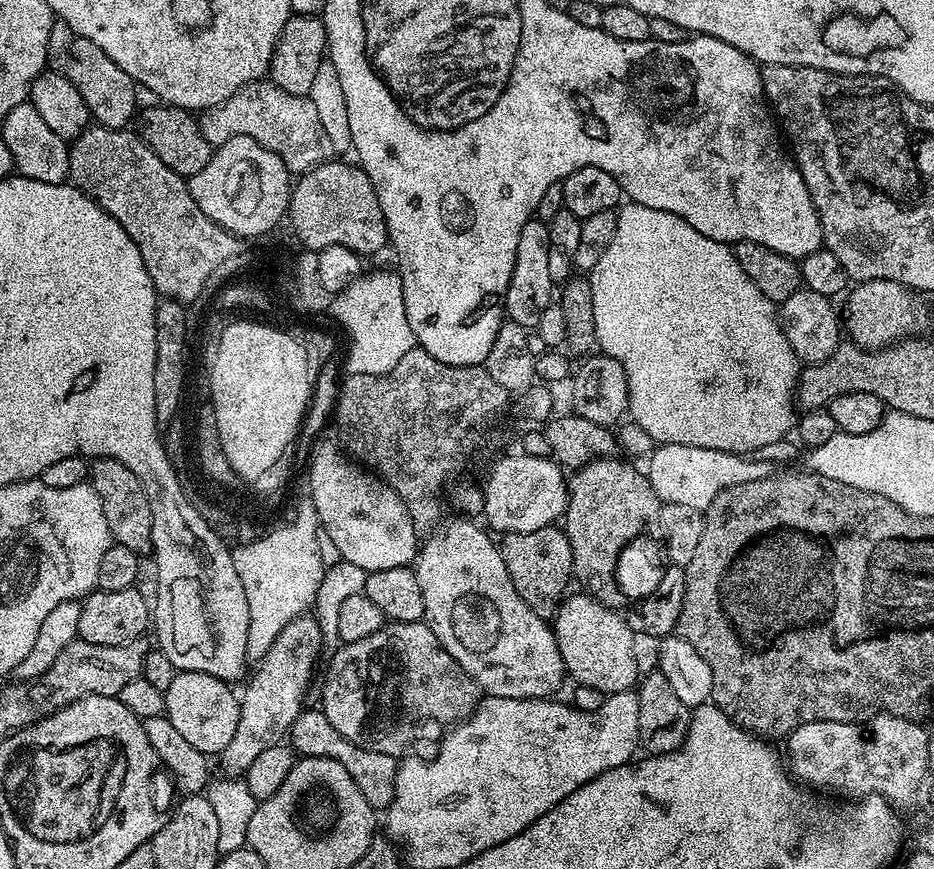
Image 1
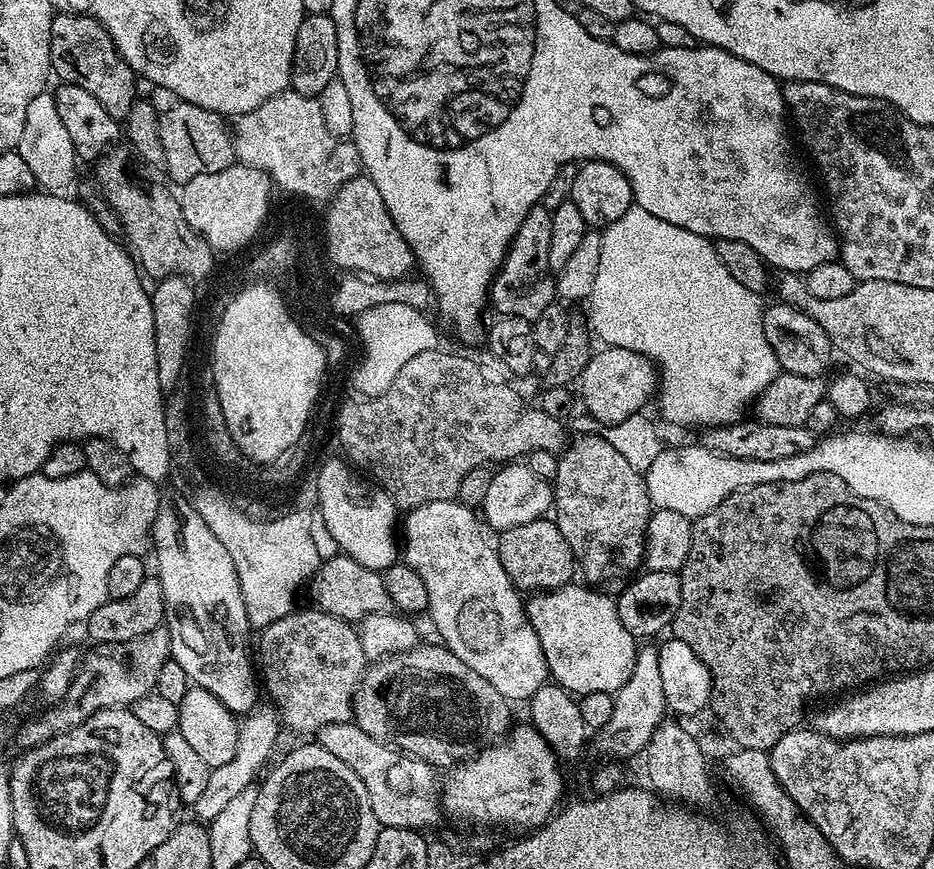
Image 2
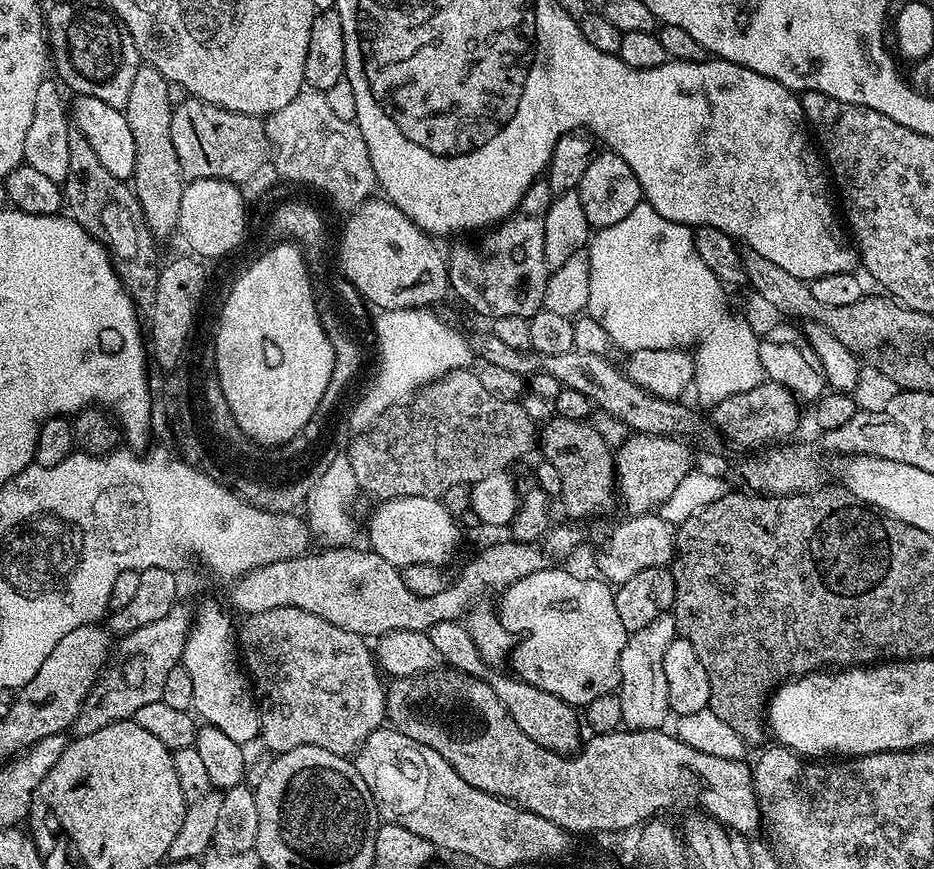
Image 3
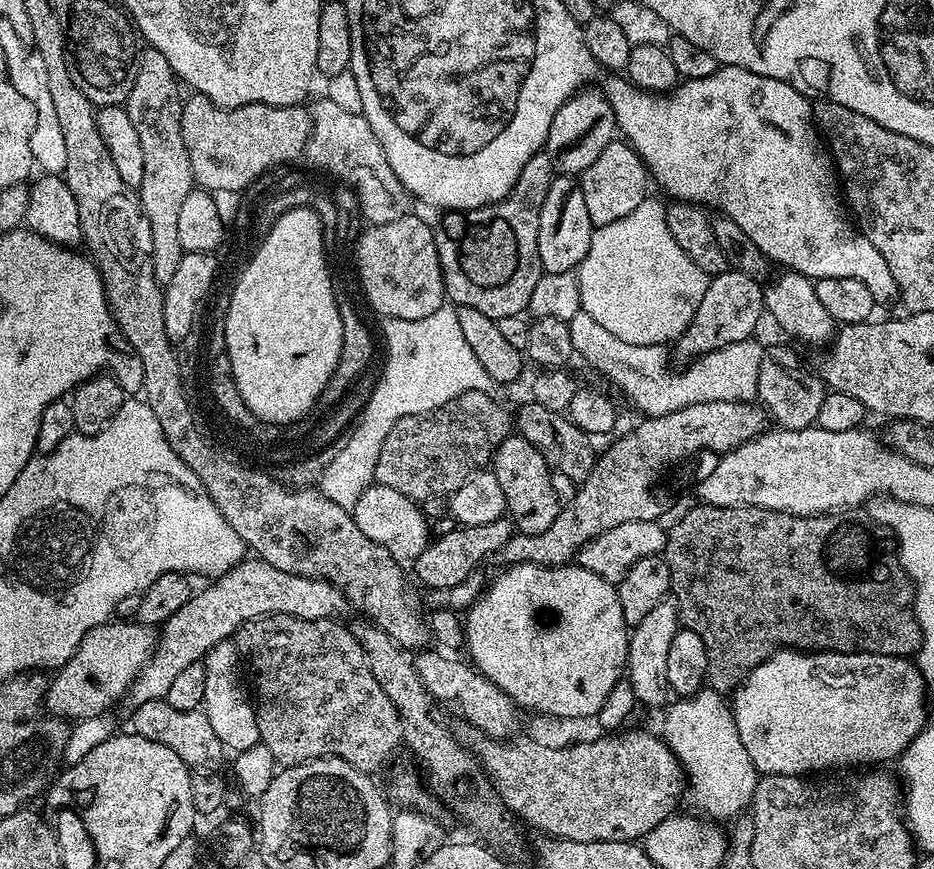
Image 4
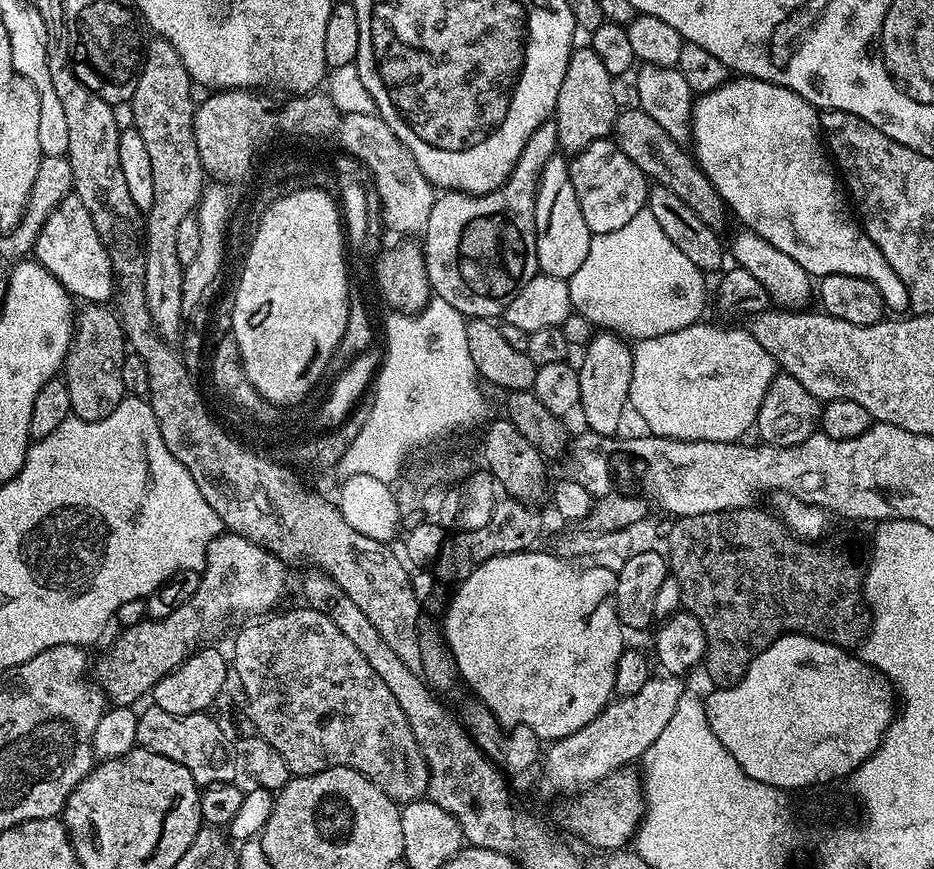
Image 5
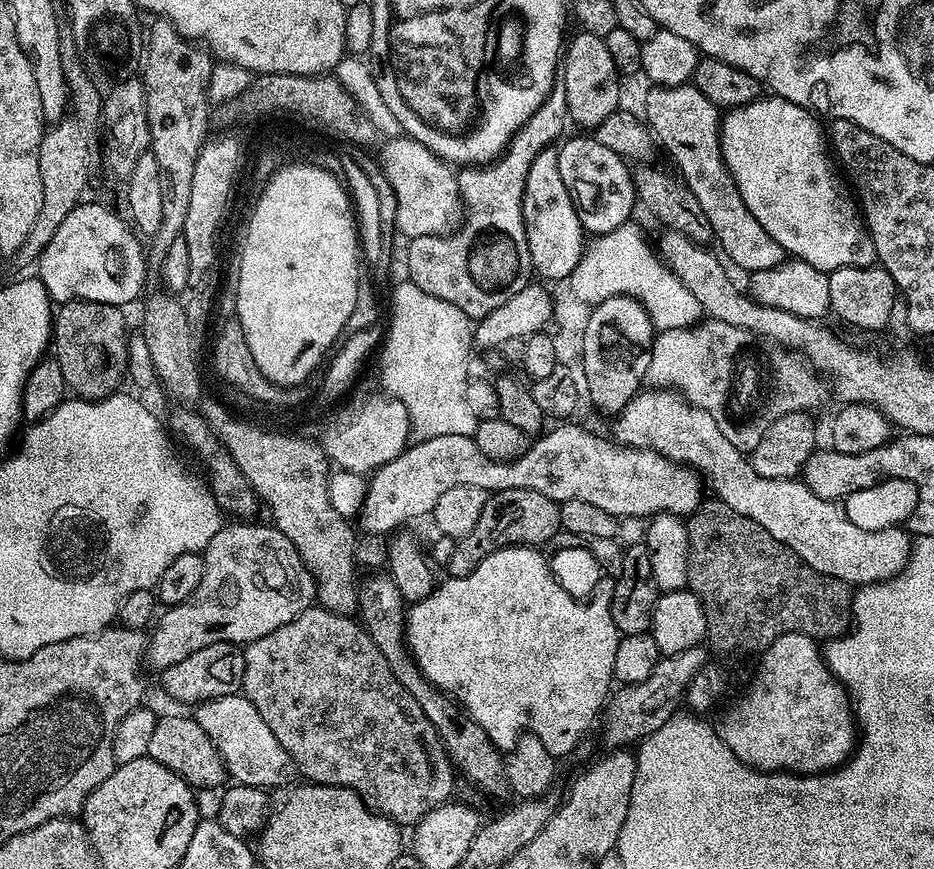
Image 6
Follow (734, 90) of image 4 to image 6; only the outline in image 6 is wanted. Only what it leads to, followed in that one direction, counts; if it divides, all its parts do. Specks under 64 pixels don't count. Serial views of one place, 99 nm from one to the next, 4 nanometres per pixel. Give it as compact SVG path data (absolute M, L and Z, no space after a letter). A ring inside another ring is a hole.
M772 94L767 98L727 109L720 121L722 158L738 186L738 194L742 194L742 202L746 202L750 214L758 218L762 230L766 230L766 234L770 234L770 238L774 238L774 242L778 242L789 257L810 262L810 266L827 273L846 266L873 267L877 258L872 236L863 215L858 214L858 204L849 185L839 171L836 173L832 169L834 160L825 129L824 132L820 129L821 121L802 106L780 96Z

